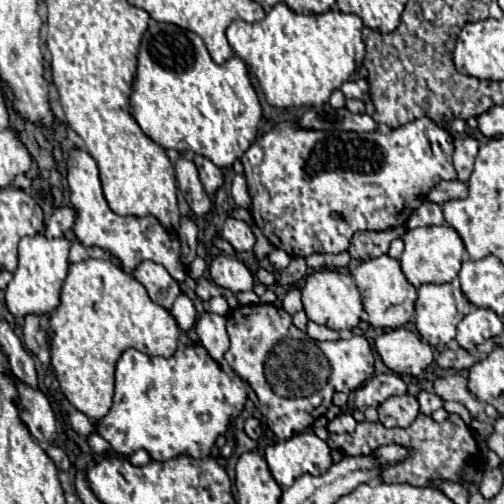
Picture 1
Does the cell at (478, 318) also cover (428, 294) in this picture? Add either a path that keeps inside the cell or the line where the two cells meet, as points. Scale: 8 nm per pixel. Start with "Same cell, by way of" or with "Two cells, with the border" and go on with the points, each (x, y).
Two cells, with the border (455, 343), (457, 336), (457, 325), (463, 320), (463, 317), (465, 317), (465, 315), (468, 315), (472, 311), (472, 308), (474, 307)

